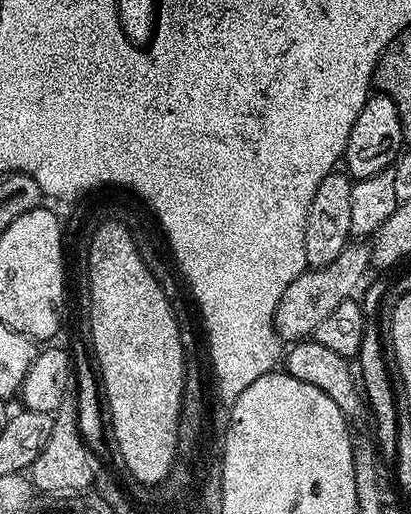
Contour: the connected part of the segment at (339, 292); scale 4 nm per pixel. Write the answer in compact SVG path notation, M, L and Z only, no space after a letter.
M354 241L347 245L336 257L336 261L319 268L309 268L296 277L292 284L284 289L283 296L276 307L274 314L274 331L284 343L302 342L309 338L318 325L336 309L345 299L355 294L354 290L363 286L362 278L366 270L372 267L372 251L362 241Z

